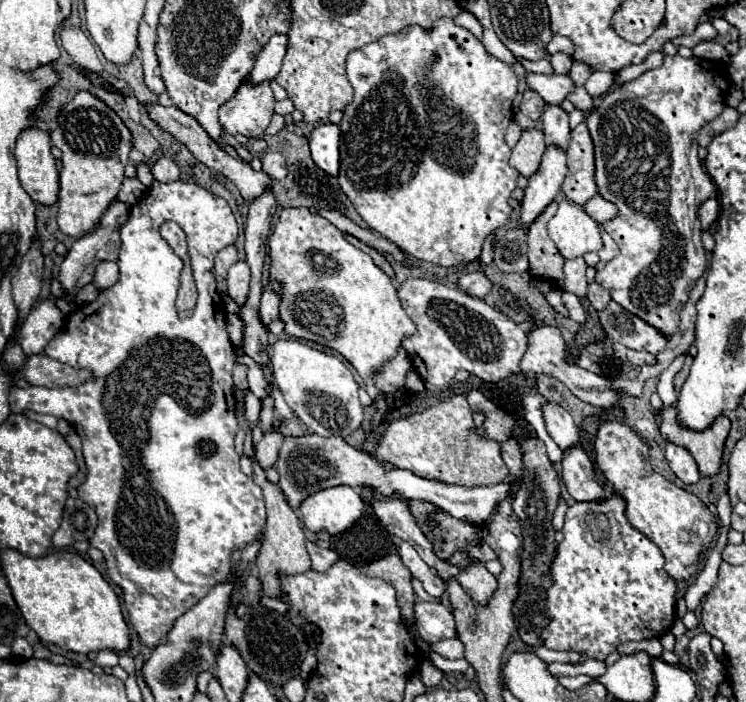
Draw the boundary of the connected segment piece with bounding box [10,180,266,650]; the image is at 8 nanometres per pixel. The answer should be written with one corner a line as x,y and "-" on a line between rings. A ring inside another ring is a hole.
154,180
148,194
132,206
120,236
120,280
112,288
102,290
92,304
78,306
64,330
58,332
44,350
46,356
72,368
90,370
92,380
76,387
53,389
12,386
10,408
12,412
32,410
64,418
82,438
86,480
78,486
78,496
98,514
98,526
90,544
104,554
108,576
124,590
130,622
144,646
152,650
166,638
180,614
192,608
216,582
222,582
230,574
232,552
246,548
258,538
266,524
266,510
262,490
250,476
242,474
234,450
234,436
238,432
236,398
232,390
234,352
224,328
224,304
216,292
212,272
220,248
234,244
238,236
230,206
194,182
178,180
162,184
-
166,220
178,220
184,228
198,284
198,304
186,320
178,318
174,306
182,262
180,258
170,258
174,250
160,236
160,222
-
156,392
162,394
156,398
-
202,446
210,446
210,452
204,454

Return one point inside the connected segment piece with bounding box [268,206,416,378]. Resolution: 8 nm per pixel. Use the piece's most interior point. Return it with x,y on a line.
331,293

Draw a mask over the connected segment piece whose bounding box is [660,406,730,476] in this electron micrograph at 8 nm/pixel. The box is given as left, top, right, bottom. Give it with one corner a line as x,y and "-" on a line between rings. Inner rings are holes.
672,406
660,412
662,412
660,434
668,442
686,448
692,454
692,458
696,460
702,476
718,474
720,464
722,464
724,442
730,432
730,420
726,416
718,416
710,428
702,432
694,432
676,422
676,410

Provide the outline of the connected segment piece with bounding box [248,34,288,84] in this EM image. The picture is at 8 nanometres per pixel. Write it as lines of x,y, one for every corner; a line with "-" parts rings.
276,34
270,38
270,42
264,46
264,50
260,52
252,72
250,72
250,84
260,84
264,80
274,80
276,74
280,72
282,66
282,58
286,54
286,46
288,46
288,36
286,34

